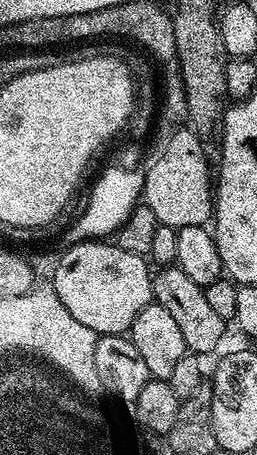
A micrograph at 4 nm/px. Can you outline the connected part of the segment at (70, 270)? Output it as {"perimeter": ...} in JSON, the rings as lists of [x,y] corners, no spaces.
{"perimeter":[[[104,239],[79,241],[63,251],[50,278],[62,305],[74,319],[99,335],[127,334],[138,319],[138,311],[153,304],[154,273],[148,270],[149,262],[141,254],[122,251],[122,247]]]}

